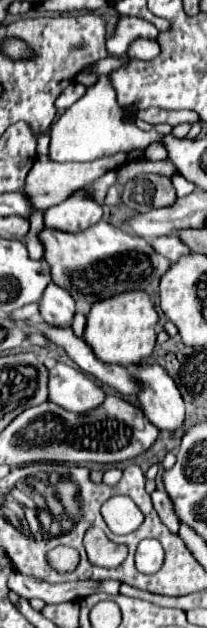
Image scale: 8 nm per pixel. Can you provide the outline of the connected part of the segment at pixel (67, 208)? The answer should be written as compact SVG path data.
M76 191L66 201L44 211L44 223L48 229L66 233L78 233L102 219L102 207L84 191Z

